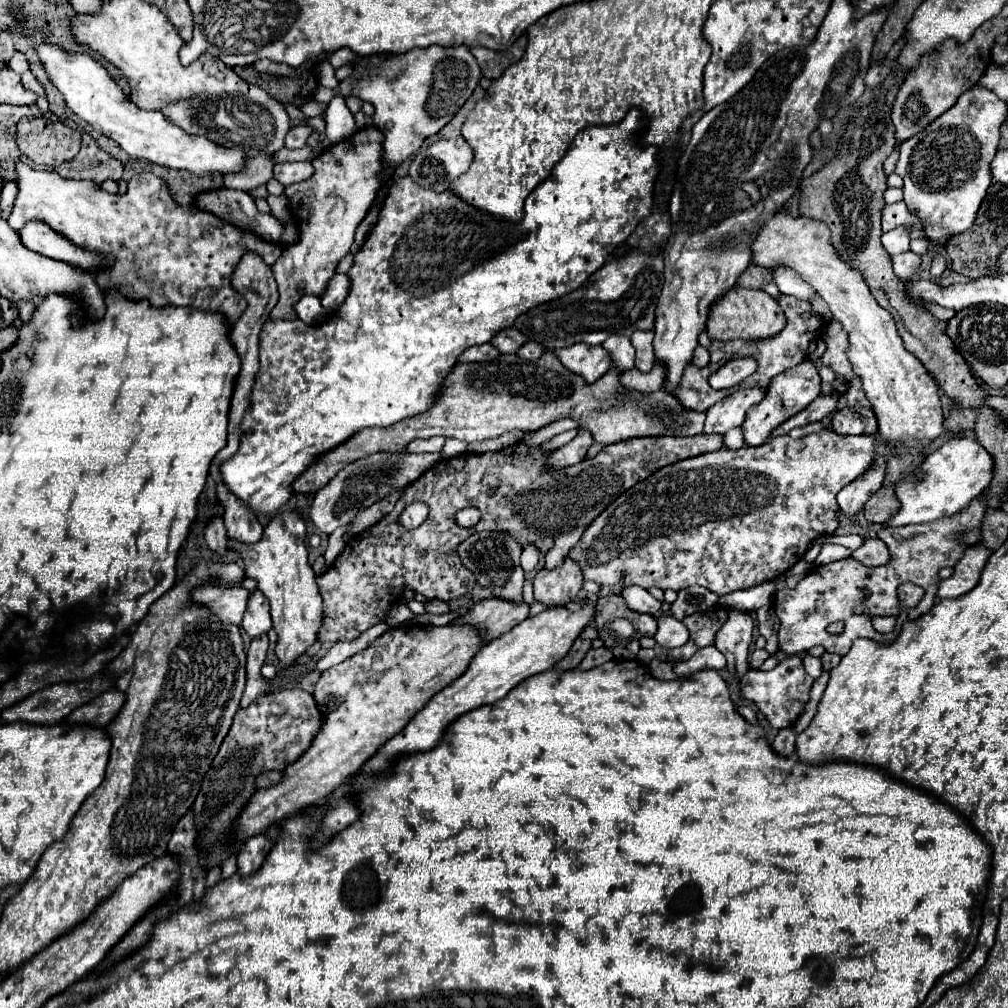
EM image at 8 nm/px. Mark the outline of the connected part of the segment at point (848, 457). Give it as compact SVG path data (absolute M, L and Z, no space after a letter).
M822 429L820 433L802 437L802 439L792 439L792 437L774 437L768 443L760 445L760 447L742 447L736 451L726 451L720 449L716 453L704 453L700 457L690 457L684 461L678 461L676 465L668 465L656 473L652 473L652 477L646 477L644 481L640 481L636 487L628 489L626 493L622 493L618 499L612 501L612 505L608 505L604 509L604 513L600 517L596 517L596 521L592 521L592 525L584 531L582 539L572 547L570 557L574 561L580 563L584 579L586 581L596 581L598 585L638 585L644 589L650 587L660 587L662 591L672 589L672 591L680 591L686 589L690 585L702 585L710 591L714 591L716 595L726 595L738 589L748 589L754 587L758 583L764 581L772 581L778 575L786 573L792 565L796 565L798 561L804 559L804 553L810 549L810 545L820 537L820 535L832 535L838 529L838 503L836 503L836 495L838 491L848 485L850 481L854 481L858 475L862 475L874 461L874 455L880 453L884 455L884 459L888 459L888 447L874 435L860 435L860 437L840 437L838 433L834 433L832 429Z

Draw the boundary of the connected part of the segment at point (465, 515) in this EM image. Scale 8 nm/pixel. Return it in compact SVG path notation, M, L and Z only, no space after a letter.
M466 507L466 509L460 509L460 513L456 513L456 523L460 525L460 527L472 527L472 525L476 525L480 521L480 517L478 517L478 511L476 509L472 509L472 507Z

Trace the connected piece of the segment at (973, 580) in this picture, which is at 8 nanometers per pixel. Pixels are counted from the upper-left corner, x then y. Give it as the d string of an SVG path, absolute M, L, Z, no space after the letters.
M980 543L974 547L968 547L962 561L954 567L954 575L940 583L938 597L940 599L956 599L956 597L972 591L978 585L980 573L990 555L992 555L992 551Z

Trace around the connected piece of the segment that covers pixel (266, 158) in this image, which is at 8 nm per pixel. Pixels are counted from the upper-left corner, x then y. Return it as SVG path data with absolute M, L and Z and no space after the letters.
M258 155L254 159L248 159L250 163L246 165L248 169L242 173L234 173L234 175L224 175L223 184L225 188L248 191L254 189L266 181L272 179L272 167L274 161L270 155Z

